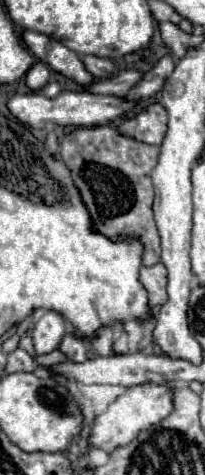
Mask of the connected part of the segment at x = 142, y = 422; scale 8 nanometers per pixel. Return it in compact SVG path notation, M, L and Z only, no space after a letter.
M145 382L139 386L127 388L123 396L119 396L115 402L109 404L109 408L95 418L93 430L89 444L103 448L105 452L111 452L117 446L129 444L141 430L147 430L149 426L161 422L165 416L169 416L175 408L175 396L173 396L173 386L171 384L153 384Z

